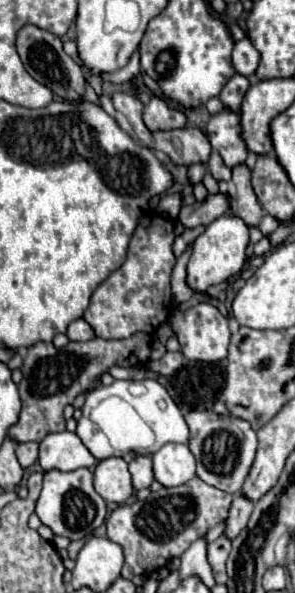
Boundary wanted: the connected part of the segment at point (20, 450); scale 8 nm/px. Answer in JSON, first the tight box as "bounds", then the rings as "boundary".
{"bounds":[16,443,38,469],"boundary":[[[18,443],[16,457],[24,469],[30,469],[38,459],[38,443]]]}

